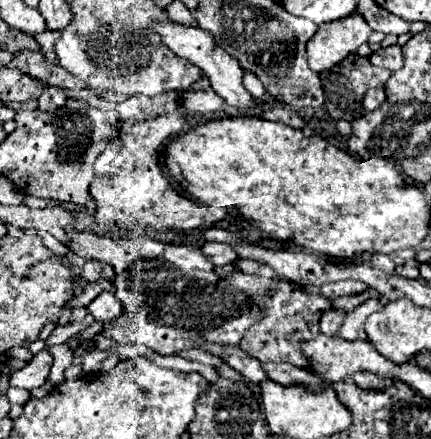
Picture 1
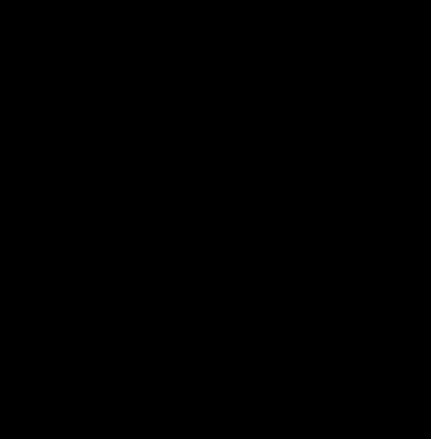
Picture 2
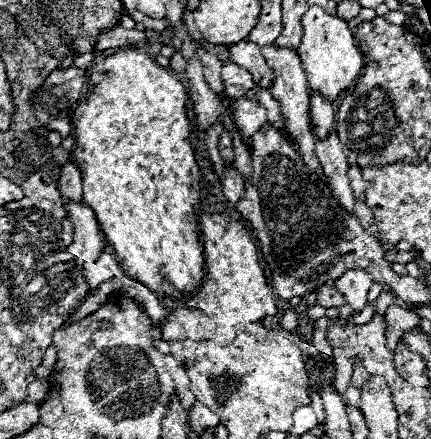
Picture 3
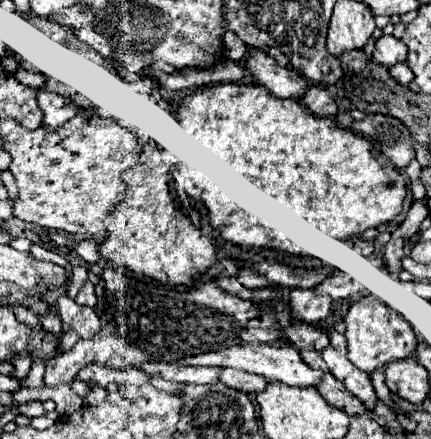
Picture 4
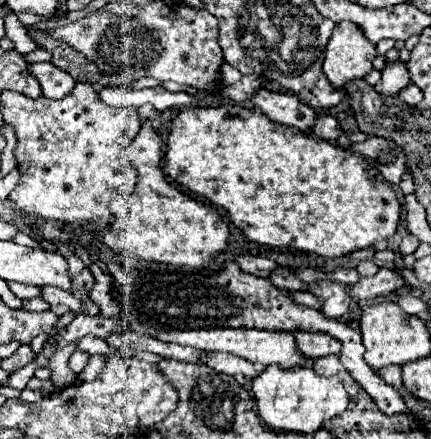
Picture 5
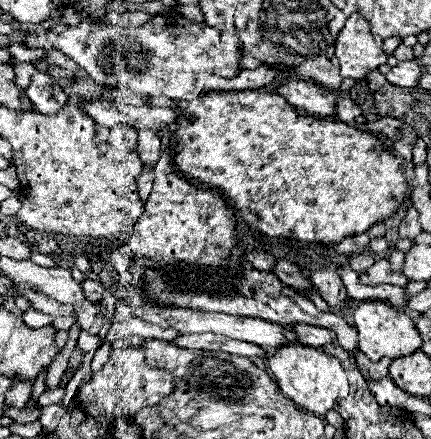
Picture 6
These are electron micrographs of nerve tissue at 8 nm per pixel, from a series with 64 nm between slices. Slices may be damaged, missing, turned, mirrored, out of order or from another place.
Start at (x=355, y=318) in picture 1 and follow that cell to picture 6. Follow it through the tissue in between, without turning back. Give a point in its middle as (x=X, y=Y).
(x=308, y=335)

